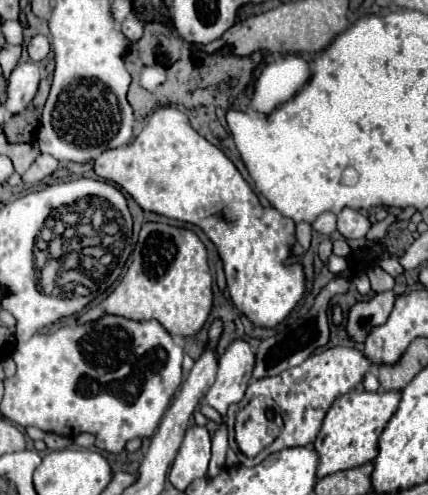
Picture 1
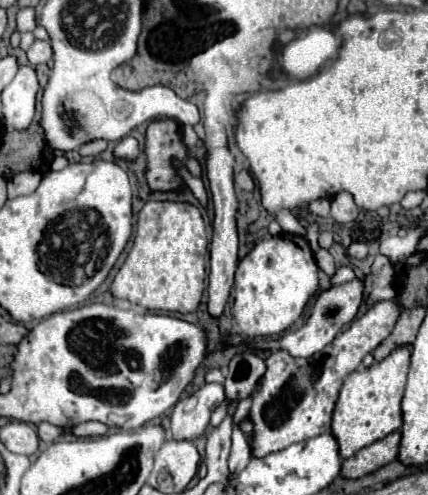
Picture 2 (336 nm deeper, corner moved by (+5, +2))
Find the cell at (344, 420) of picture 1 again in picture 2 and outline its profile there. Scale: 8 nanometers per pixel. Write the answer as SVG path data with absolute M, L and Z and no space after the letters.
M398 347L384 361L374 363L368 369L358 369L346 377L332 415L332 435L338 441L340 459L348 459L358 449L372 445L374 441L384 439L386 435L400 429L402 425L400 401L404 395L408 365L410 365L408 349Z

